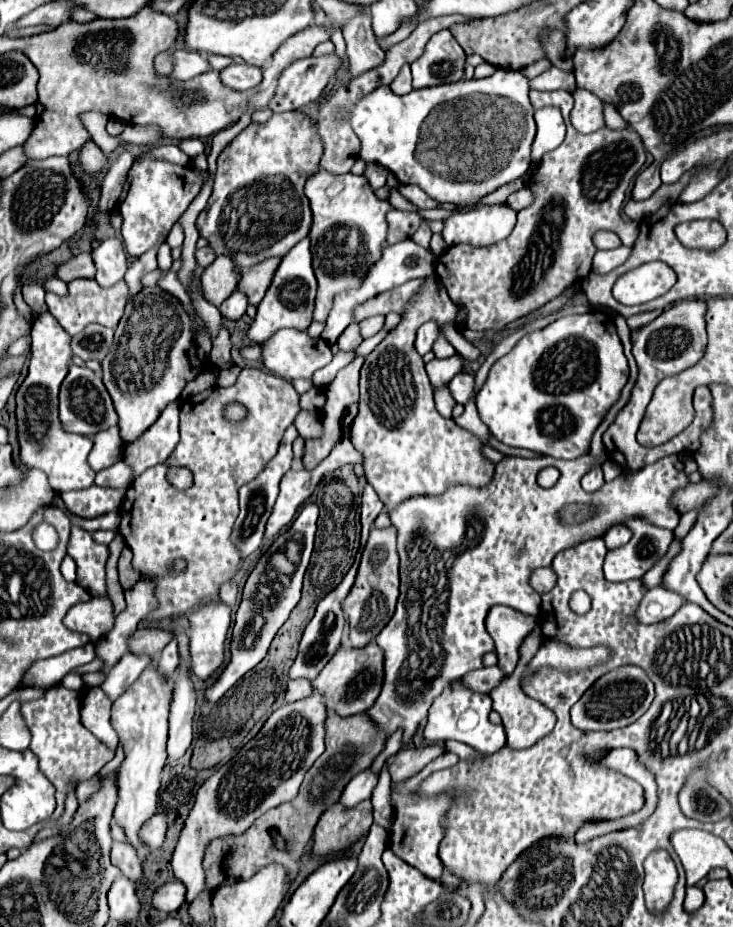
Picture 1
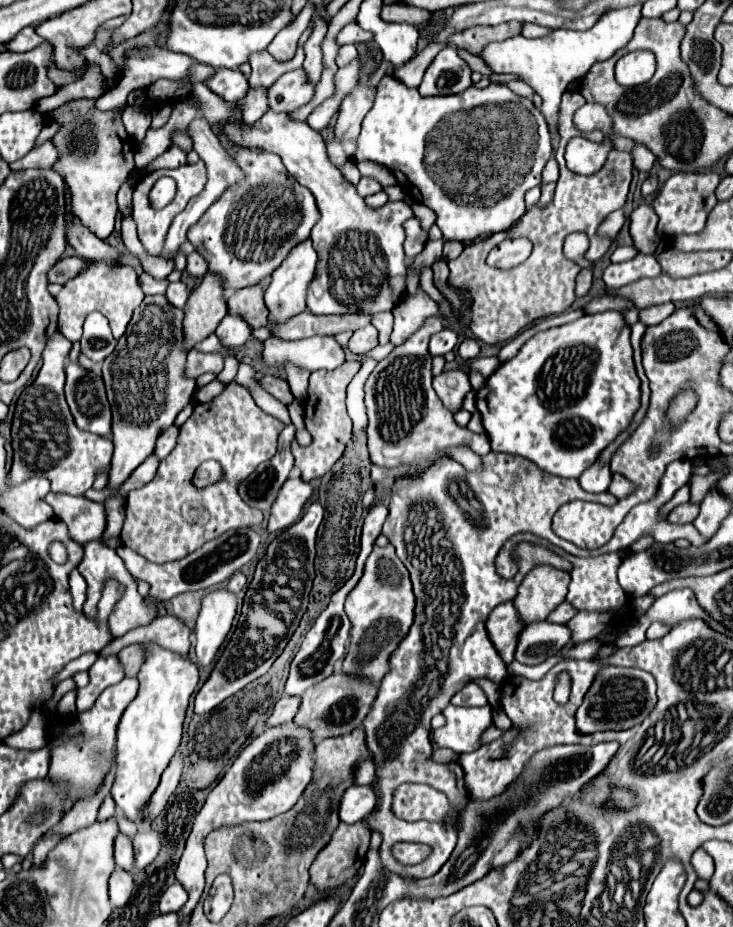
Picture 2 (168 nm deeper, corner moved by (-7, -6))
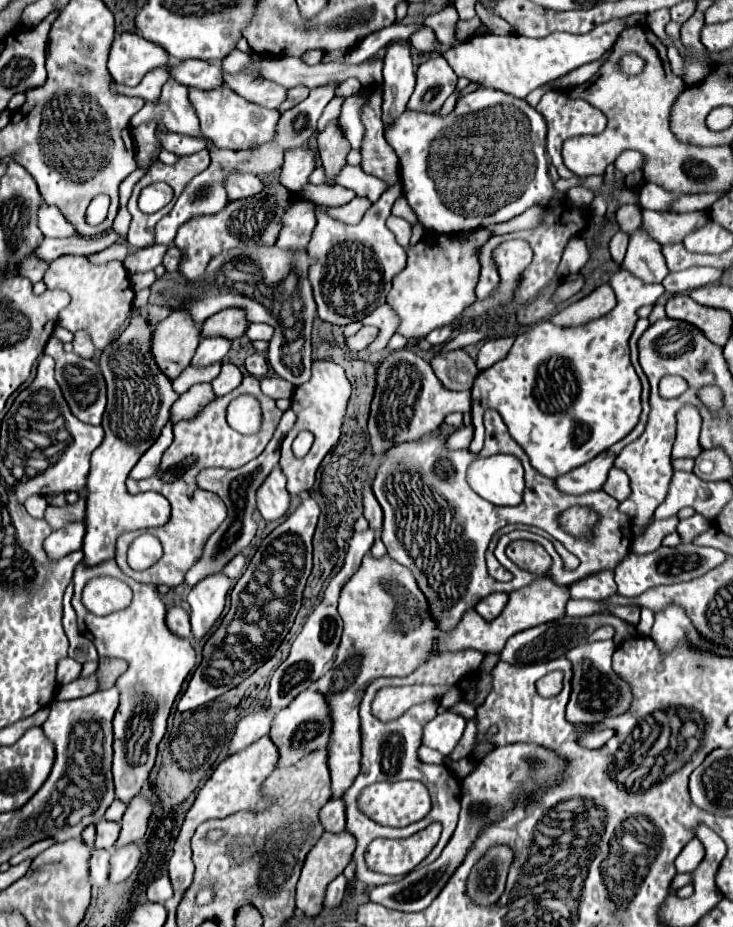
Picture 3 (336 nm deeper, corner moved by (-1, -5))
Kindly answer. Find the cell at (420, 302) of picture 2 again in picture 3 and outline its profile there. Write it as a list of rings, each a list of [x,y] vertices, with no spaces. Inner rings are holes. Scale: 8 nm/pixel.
[[[484,227],[462,239],[426,231],[416,245],[408,247],[408,263],[398,275],[394,275],[392,289],[386,297],[388,305],[400,317],[400,335],[408,339],[422,339],[432,329],[438,329],[460,317],[460,313],[476,301],[474,289],[480,275],[478,251],[490,237],[492,231]]]

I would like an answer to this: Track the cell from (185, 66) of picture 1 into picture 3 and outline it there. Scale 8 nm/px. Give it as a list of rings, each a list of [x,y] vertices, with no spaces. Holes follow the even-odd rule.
[[[130,31],[114,37],[107,68],[114,79],[126,79],[126,87],[136,87],[150,69],[160,65],[168,65],[168,57],[156,43]]]

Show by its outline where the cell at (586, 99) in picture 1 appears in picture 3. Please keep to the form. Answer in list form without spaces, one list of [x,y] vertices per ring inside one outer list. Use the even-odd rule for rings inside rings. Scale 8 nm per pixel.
[[[624,151],[616,159],[616,169],[622,171],[624,175],[630,175],[634,171],[640,171],[644,167],[644,155],[640,151]]]

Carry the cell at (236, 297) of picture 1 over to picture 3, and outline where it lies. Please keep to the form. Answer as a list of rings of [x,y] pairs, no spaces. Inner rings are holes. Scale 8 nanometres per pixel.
[[[224,337],[202,339],[196,349],[196,355],[192,357],[192,365],[194,367],[208,367],[212,363],[220,363],[224,359],[224,355],[228,353],[228,349],[230,349],[230,341]]]

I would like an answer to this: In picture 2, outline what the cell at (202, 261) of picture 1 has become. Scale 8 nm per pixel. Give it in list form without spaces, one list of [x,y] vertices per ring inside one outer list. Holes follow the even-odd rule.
[[[192,252],[192,254],[188,254],[188,266],[186,266],[186,270],[192,276],[202,278],[208,272],[208,264],[206,264],[206,260],[198,252]]]

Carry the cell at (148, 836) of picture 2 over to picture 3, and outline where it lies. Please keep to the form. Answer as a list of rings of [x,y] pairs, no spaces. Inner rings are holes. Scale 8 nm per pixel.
[[[136,843],[126,845],[122,849],[116,849],[112,853],[112,859],[110,859],[108,881],[110,883],[120,883],[120,881],[128,879],[130,873],[136,869],[138,861],[140,861],[140,849],[136,847]]]

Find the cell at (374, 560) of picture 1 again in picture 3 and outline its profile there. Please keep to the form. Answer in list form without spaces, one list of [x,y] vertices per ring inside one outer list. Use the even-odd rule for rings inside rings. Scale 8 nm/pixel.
[[[512,541],[506,549],[506,555],[518,567],[538,573],[540,579],[536,579],[528,587],[510,593],[506,609],[496,619],[484,621],[474,609],[470,609],[470,613],[466,613],[452,631],[440,631],[436,619],[432,619],[430,615],[430,605],[426,603],[426,597],[422,595],[414,575],[406,567],[394,563],[394,559],[388,555],[382,559],[366,555],[362,559],[360,569],[350,577],[350,583],[346,583],[346,587],[342,587],[340,591],[338,613],[344,621],[344,633],[338,645],[338,657],[332,669],[318,679],[318,691],[326,695],[330,703],[330,719],[334,719],[328,743],[332,797],[342,797],[342,793],[352,785],[352,781],[360,773],[358,705],[366,685],[372,679],[410,675],[422,663],[426,663],[426,659],[442,651],[476,649],[484,655],[500,653],[508,637],[512,637],[514,633],[564,617],[570,591],[568,587],[560,587],[552,583],[548,577],[544,577],[552,561],[544,547],[532,541]]]

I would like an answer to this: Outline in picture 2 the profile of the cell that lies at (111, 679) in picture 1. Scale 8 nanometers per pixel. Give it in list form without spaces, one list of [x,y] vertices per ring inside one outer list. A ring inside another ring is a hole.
[[[124,678],[118,684],[108,686],[100,694],[100,698],[96,700],[92,710],[76,714],[68,732],[70,734],[82,732],[84,738],[52,750],[50,774],[48,776],[52,776],[54,780],[70,782],[70,788],[76,788],[76,792],[80,792],[80,798],[92,796],[98,790],[106,772],[110,770],[108,760],[112,760],[112,750],[116,746],[116,726],[118,726],[118,720],[120,720],[122,712],[126,710],[126,706],[136,698],[136,692],[138,692],[138,680],[136,678]]]

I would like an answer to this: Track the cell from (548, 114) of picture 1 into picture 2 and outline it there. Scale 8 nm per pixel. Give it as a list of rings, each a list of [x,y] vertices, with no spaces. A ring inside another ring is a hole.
[[[634,4],[634,6],[618,8],[618,10],[608,10],[588,30],[558,28],[558,30],[552,30],[544,38],[528,40],[524,36],[514,36],[504,42],[492,42],[484,48],[482,58],[496,74],[518,74],[526,84],[530,84],[534,88],[536,94],[542,96],[544,102],[542,102],[540,112],[544,114],[544,118],[548,122],[548,128],[552,134],[552,146],[556,148],[560,96],[564,94],[566,86],[570,82],[582,78],[592,64],[612,58],[620,48],[624,48],[630,42],[632,32],[640,20],[640,10],[642,10],[642,4]]]

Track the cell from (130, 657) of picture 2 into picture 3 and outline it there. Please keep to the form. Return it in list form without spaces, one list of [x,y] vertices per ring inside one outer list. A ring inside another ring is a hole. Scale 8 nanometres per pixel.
[[[98,659],[98,669],[94,675],[98,675],[98,689],[110,689],[114,687],[114,681],[126,671],[126,663],[122,659]]]

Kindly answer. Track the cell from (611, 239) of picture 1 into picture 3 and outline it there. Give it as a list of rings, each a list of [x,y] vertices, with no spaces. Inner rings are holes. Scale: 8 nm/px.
[[[618,231],[618,233],[610,239],[610,243],[608,243],[610,255],[612,255],[612,259],[614,259],[618,265],[622,263],[624,255],[626,255],[626,247],[628,247],[628,235],[626,235],[624,231]]]

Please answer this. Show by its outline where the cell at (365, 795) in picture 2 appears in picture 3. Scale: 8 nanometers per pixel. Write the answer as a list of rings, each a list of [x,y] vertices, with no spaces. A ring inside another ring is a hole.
[[[330,799],[322,807],[322,813],[318,817],[322,819],[322,827],[326,827],[328,833],[340,833],[346,825],[346,813],[344,813],[342,799]]]

